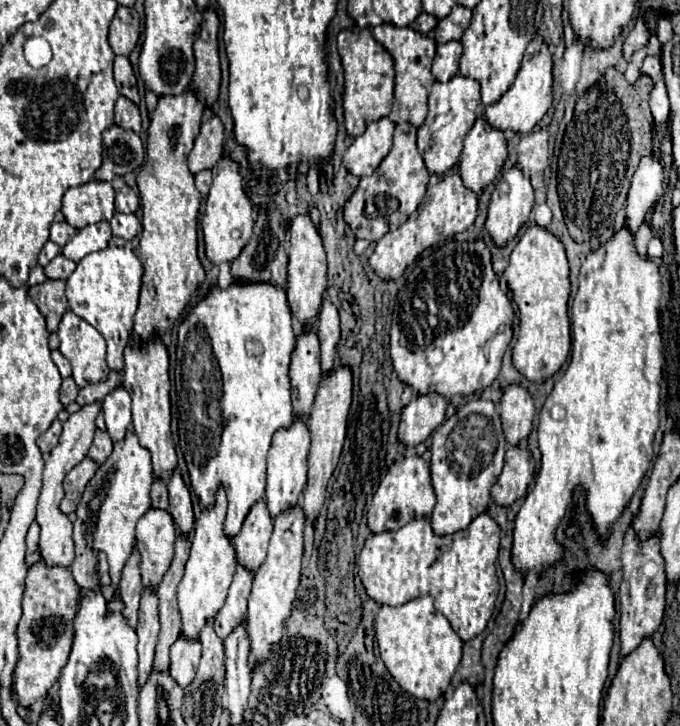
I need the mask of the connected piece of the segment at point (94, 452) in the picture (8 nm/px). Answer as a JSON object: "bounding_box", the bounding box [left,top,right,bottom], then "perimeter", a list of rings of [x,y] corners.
{"bounding_box":[88,429,112,465],"perimeter":[[[96,429],[96,435],[94,435],[94,441],[92,441],[92,447],[88,451],[88,457],[92,457],[98,465],[106,461],[108,453],[112,453],[112,439],[108,437],[106,431],[100,431]]]}

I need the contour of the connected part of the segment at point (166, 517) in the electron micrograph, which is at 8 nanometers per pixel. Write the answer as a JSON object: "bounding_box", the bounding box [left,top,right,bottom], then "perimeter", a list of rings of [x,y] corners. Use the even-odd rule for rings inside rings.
{"bounding_box":[136,507,176,587],"perimeter":[[[150,507],[138,521],[136,527],[136,543],[140,545],[142,563],[140,569],[144,573],[144,585],[158,587],[162,575],[166,573],[176,541],[176,525],[172,515],[164,509]]]}

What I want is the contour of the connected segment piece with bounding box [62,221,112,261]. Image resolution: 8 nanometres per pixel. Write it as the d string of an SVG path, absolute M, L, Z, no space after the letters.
M100 221L94 225L88 225L84 229L80 229L70 241L68 245L62 249L62 255L66 255L72 261L80 261L84 255L106 249L108 241L110 241L112 233L110 233L110 225L108 221Z

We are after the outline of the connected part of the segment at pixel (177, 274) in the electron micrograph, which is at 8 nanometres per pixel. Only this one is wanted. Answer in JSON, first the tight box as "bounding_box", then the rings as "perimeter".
{"bounding_box":[134,87,204,343],"perimeter":[[[188,87],[182,95],[162,95],[152,113],[148,127],[148,145],[146,145],[146,163],[140,169],[136,183],[142,201],[142,235],[140,235],[140,263],[144,267],[142,287],[138,297],[138,311],[134,315],[134,343],[152,337],[156,331],[164,333],[174,325],[174,321],[184,311],[188,299],[196,287],[204,281],[204,267],[198,261],[198,211],[200,211],[200,193],[194,187],[194,175],[188,169],[188,153],[194,145],[196,133],[200,131],[204,115],[204,103],[196,97],[194,89]]]}

